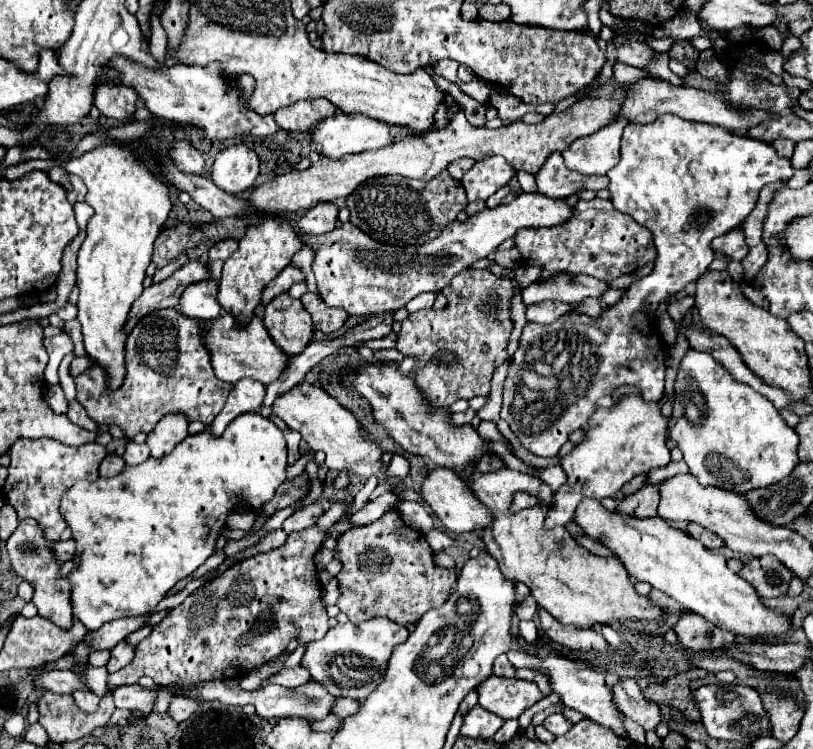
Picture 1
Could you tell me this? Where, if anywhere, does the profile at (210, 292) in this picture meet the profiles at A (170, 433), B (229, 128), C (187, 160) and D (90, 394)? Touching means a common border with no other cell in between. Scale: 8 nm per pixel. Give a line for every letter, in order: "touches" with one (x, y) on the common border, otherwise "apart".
A: apart
B: apart
C: apart
D: touches (188, 316)

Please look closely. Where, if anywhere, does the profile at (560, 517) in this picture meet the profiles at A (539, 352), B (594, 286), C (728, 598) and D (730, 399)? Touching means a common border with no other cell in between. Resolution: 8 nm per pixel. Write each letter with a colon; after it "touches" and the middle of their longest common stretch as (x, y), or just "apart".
A: touches (614, 395)
B: apart
C: touches (581, 502)
D: touches (667, 428)

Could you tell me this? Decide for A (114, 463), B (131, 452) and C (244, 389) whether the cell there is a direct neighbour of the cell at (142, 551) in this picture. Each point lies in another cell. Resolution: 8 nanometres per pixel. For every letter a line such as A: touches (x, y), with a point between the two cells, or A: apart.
A: touches (112, 476)
B: touches (138, 464)
C: touches (229, 424)

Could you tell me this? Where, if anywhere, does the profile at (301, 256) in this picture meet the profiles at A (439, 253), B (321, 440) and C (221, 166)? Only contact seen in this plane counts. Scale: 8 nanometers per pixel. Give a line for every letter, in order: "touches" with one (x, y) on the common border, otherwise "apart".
A: touches (312, 263)
B: apart
C: apart

